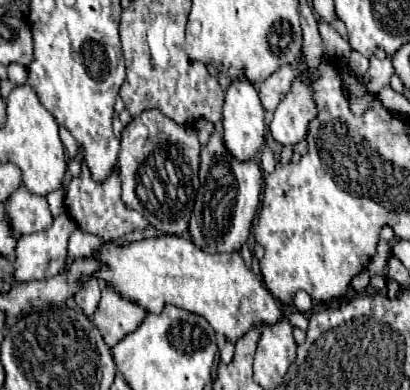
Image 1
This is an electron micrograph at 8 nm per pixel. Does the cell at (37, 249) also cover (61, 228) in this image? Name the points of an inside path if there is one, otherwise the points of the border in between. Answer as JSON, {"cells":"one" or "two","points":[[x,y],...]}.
{"cells":"one","points":[[51,240]]}

